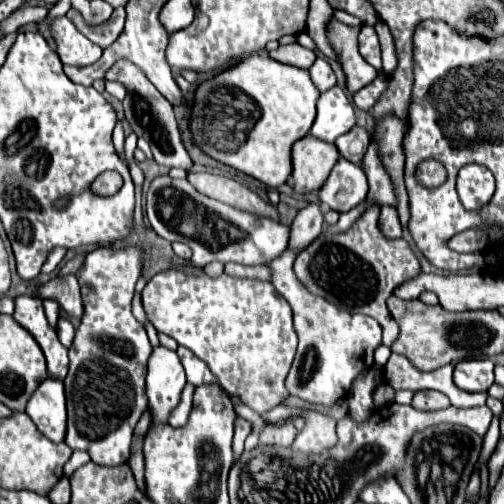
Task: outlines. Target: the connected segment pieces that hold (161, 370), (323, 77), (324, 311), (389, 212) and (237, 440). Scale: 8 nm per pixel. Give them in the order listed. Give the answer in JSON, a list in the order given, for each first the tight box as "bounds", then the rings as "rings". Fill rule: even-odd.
[{"bounds":[146,346,186,424],"rings":[[[158,346],[148,360],[146,394],[152,424],[168,424],[168,416],[180,404],[180,394],[186,386],[184,368],[176,352]]]},{"bounds":[310,58,336,92],"rings":[[[316,58],[316,62],[310,68],[310,76],[320,92],[326,92],[328,88],[332,88],[336,84],[336,76],[324,58]]]},{"bounds":[266,248,382,407],"rings":[[[288,248],[282,252],[282,256],[266,264],[272,274],[272,286],[286,298],[286,302],[296,302],[290,306],[294,310],[294,328],[300,342],[294,364],[286,378],[286,388],[292,396],[305,402],[331,407],[338,398],[348,394],[360,370],[372,366],[374,350],[382,340],[382,330],[374,318],[344,312],[328,300],[322,300],[322,296],[314,296],[302,282],[298,282],[292,270],[296,254],[298,252]]]},{"bounds":[380,206,402,238],"rings":[[[380,206],[380,230],[388,236],[388,238],[400,238],[402,236],[402,226],[398,220],[398,212],[396,208],[390,206]]]},{"bounds":[232,418,252,462],"rings":[[[236,418],[232,441],[234,462],[240,458],[240,454],[242,454],[242,446],[244,446],[244,440],[246,440],[246,436],[251,432],[252,424],[248,422],[248,420],[244,420],[244,418]]]}]

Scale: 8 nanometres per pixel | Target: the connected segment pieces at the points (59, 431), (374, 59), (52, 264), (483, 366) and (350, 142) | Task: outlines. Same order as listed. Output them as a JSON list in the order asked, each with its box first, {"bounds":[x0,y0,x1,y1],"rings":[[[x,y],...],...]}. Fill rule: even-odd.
[{"bounds":[26,380,66,442],"rings":[[[44,380],[32,394],[26,414],[36,428],[52,442],[64,442],[66,438],[66,398],[64,384],[60,380]]]},{"bounds":[358,24,382,70],"rings":[[[364,24],[358,36],[360,42],[360,54],[364,56],[366,62],[370,62],[376,70],[382,70],[382,54],[380,54],[380,44],[378,44],[378,36],[374,32],[374,26]]]},{"bounds":[41,247,67,274],"rings":[[[58,247],[52,250],[52,252],[48,255],[46,262],[44,262],[44,266],[41,268],[41,272],[50,274],[63,260],[67,249]]]},{"bounds":[454,360,494,392],"rings":[[[462,360],[454,366],[454,384],[466,392],[486,392],[494,384],[490,360]]]},{"bounds":[334,128,370,164],"rings":[[[354,128],[350,130],[348,134],[340,136],[336,142],[334,142],[340,150],[340,154],[354,162],[354,164],[362,164],[362,158],[366,154],[366,148],[370,144],[370,134],[364,130],[364,128]]]}]

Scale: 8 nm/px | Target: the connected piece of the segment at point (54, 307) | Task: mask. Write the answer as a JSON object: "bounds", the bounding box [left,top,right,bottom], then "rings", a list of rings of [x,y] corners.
{"bounds":[44,298,60,326],"rings":[[[48,298],[44,300],[44,310],[46,310],[46,318],[52,326],[56,326],[58,318],[60,318],[60,304],[54,300],[54,298]]]}

